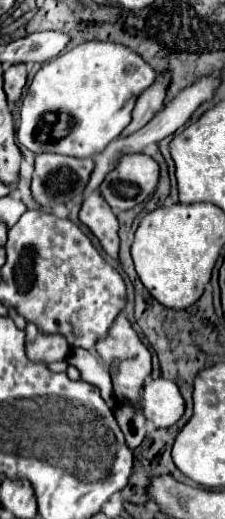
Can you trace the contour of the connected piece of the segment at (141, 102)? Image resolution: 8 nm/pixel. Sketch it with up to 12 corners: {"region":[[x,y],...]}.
{"region":[[170,70],[156,76],[134,106],[130,136],[146,126],[164,106]]}

